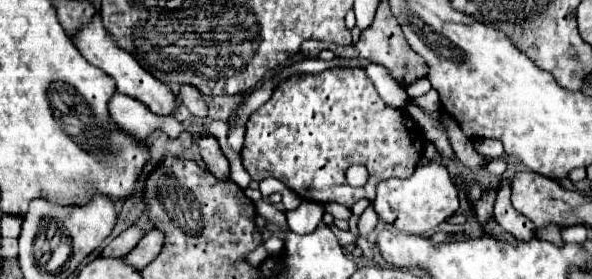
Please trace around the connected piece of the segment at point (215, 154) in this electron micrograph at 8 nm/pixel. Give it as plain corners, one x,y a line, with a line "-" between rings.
201,136
199,142
197,142
197,146
201,150
203,160
209,166
209,172
213,172
219,180
225,180
229,176
229,162
223,156
217,140
213,136

